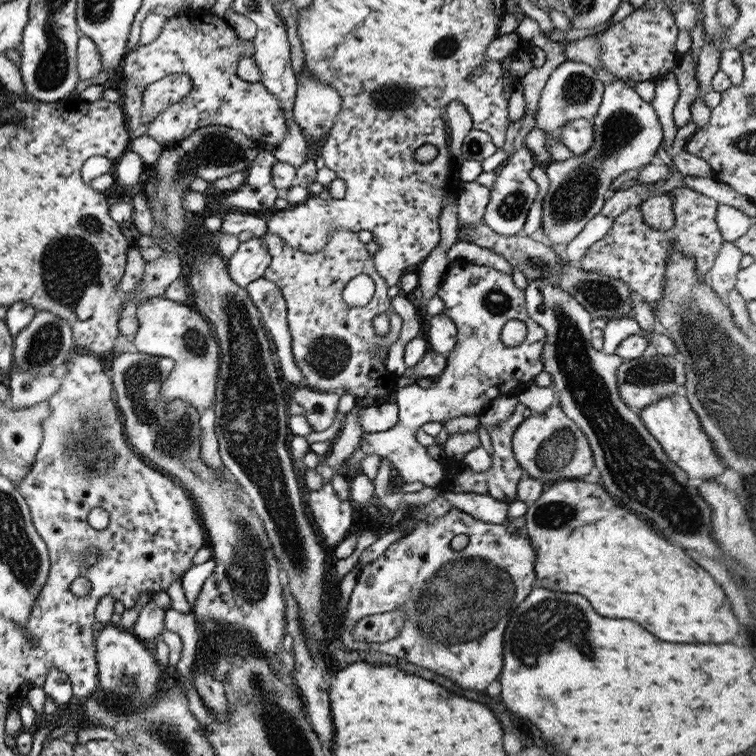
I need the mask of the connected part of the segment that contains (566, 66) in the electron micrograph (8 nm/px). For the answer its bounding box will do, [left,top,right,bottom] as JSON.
[532,61,604,133]

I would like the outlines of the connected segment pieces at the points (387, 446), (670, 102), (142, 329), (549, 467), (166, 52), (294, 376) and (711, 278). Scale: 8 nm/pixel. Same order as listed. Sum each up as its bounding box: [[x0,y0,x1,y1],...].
[[343,258,545,486],[650,73,679,153],[132,298,219,414],[511,405,594,484],[122,16,286,151],[244,276,306,386],[707,241,742,303]]

